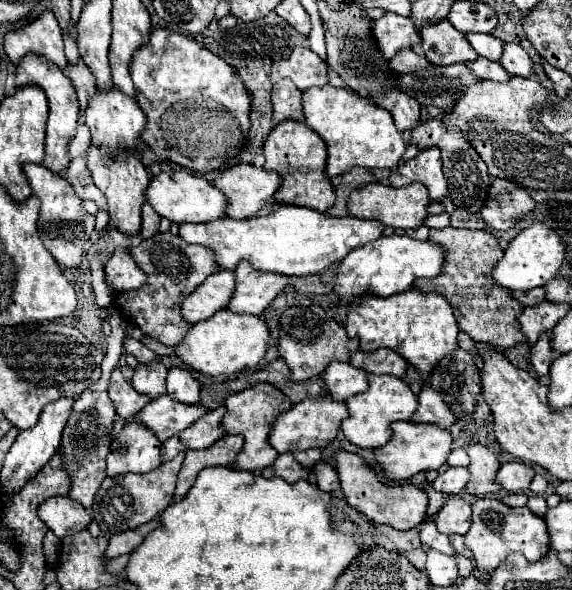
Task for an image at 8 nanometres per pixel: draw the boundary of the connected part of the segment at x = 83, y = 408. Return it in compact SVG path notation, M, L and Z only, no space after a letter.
M114 313L108 323L112 325L112 335L108 337L108 353L102 361L102 377L92 383L92 387L88 387L84 391L84 395L80 395L76 401L74 401L74 407L72 407L72 415L66 423L66 429L62 433L62 453L66 457L66 469L70 471L70 477L72 477L72 489L70 489L70 497L78 503L82 503L88 511L92 509L92 503L94 503L94 495L100 487L100 483L104 481L106 477L106 461L104 457L108 455L110 451L110 437L108 437L108 431L110 431L110 425L112 421L116 419L116 411L112 407L112 401L108 399L108 381L110 381L110 373L112 373L112 367L116 367L120 355L122 355L122 339L124 339L124 331L126 331L126 325L128 321L120 315L120 313Z

